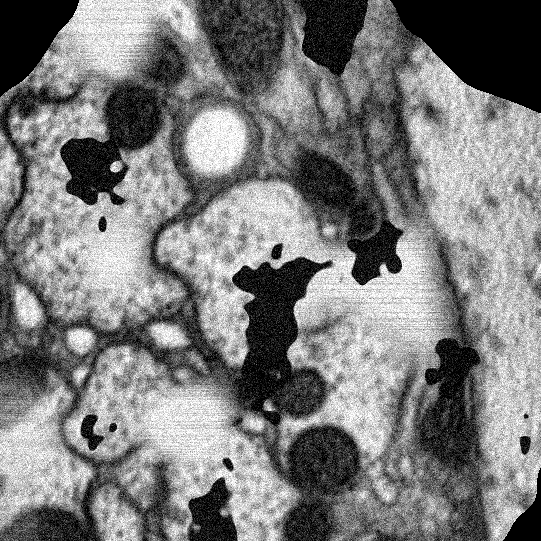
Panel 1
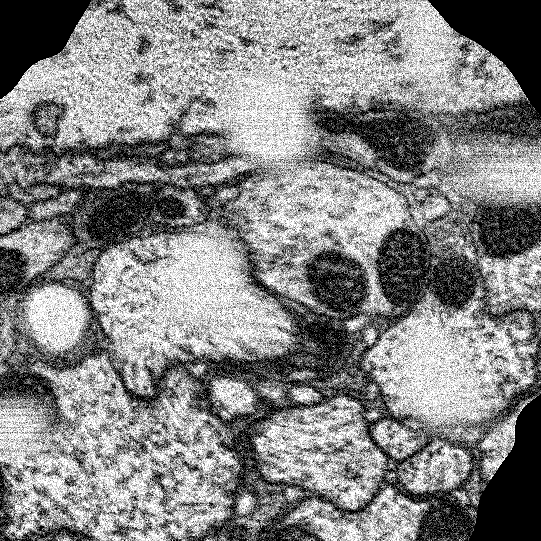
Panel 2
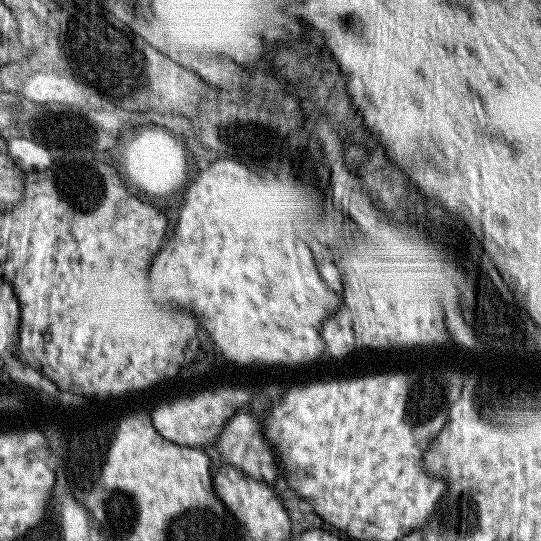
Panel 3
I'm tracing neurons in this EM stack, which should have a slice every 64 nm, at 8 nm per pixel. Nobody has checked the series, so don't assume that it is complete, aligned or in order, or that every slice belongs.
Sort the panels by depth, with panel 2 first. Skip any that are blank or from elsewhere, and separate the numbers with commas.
2, 1, 3

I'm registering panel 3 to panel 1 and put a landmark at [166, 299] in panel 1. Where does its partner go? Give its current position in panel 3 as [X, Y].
[182, 339]

